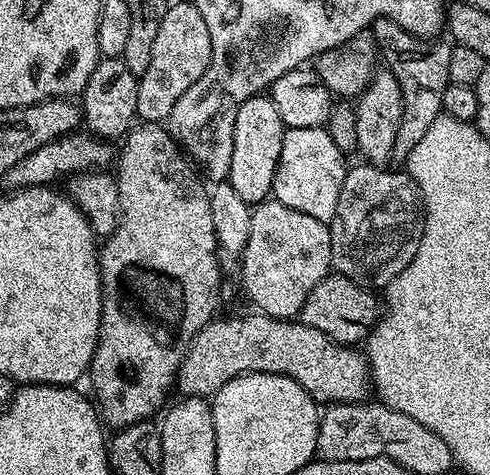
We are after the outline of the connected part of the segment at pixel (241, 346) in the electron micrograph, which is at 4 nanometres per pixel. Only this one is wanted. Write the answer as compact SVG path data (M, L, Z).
M249 313L243 318L215 317L191 340L178 369L176 386L183 395L212 396L241 374L279 374L296 380L319 404L364 402L371 397L370 364L361 349L332 340L300 320Z

